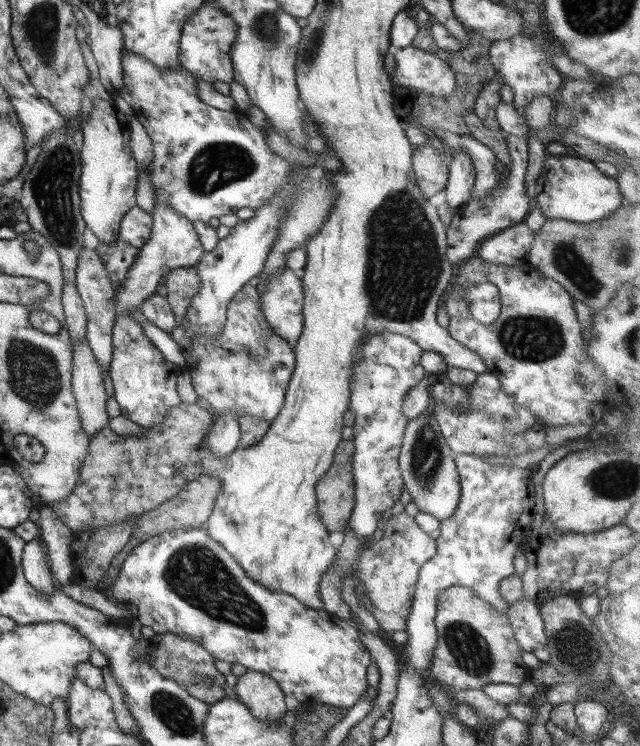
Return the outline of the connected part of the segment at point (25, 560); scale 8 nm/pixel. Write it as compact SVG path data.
M41 537L26 542L21 558L24 577L37 592L43 594L51 594L58 588L48 564L47 551Z

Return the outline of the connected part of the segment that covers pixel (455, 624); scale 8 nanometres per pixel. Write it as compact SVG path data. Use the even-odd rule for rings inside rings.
M452 586L437 600L435 618L438 638L430 664L430 674L451 690L470 690L486 684L513 684L520 686L530 681L533 670L522 659L523 650L512 632L506 613L494 608L471 589Z

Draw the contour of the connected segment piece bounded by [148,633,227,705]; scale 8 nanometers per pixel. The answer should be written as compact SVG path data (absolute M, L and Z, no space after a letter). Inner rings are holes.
M155 633L148 640L150 666L156 668L162 676L180 684L184 690L188 690L190 696L199 698L209 705L220 702L224 696L227 696L222 687L226 684L226 677L216 669L214 665L216 660L199 642L172 633Z

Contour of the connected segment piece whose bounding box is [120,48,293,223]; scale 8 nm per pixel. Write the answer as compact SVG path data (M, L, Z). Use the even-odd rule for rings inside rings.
M126 48L122 50L124 71L123 94L134 111L134 117L144 125L154 144L154 156L148 167L154 185L154 208L158 203L170 203L174 210L190 222L207 223L212 218L235 214L240 208L260 208L280 191L292 166L289 159L276 155L266 143L266 132L254 125L242 111L226 112L201 102L196 90L195 76L183 67L178 70L160 70L140 54Z

